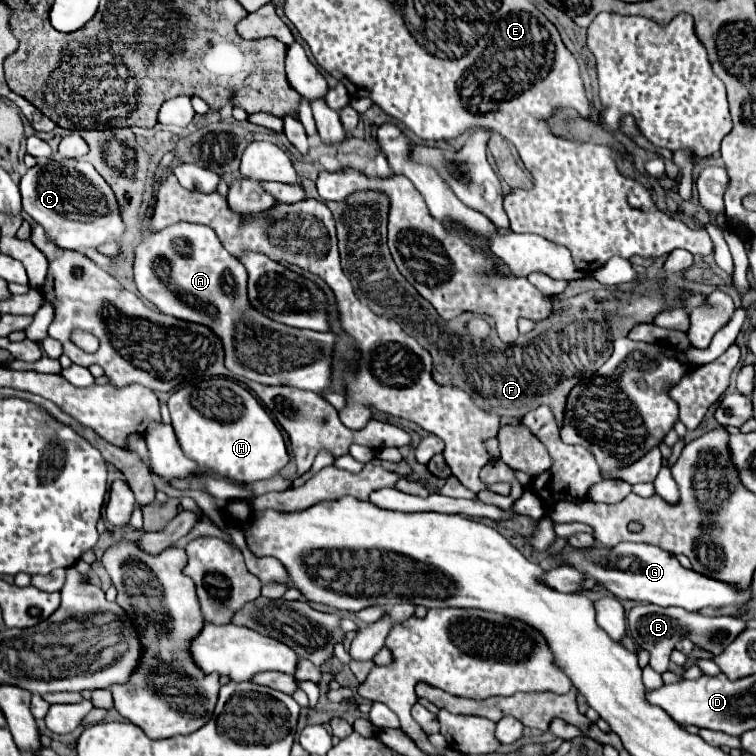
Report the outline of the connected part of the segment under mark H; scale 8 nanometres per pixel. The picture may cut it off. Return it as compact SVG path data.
M214 377L200 387L182 387L168 399L168 409L184 455L196 461L202 471L216 471L236 483L254 483L278 475L290 461L280 429L240 383Z

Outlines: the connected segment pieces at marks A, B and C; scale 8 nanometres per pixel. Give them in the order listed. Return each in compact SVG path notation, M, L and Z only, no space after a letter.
M176 223L148 235L134 249L134 283L142 297L154 303L162 313L172 315L176 319L186 319L188 323L198 323L210 327L218 339L222 339L224 347L224 363L226 369L246 377L250 381L262 385L290 385L296 389L306 389L314 393L322 393L330 385L330 363L332 363L332 347L334 333L318 333L308 329L286 327L284 323L276 323L270 317L254 311L248 303L246 283L248 273L238 259L234 259L218 241L216 233L206 225L196 223Z
M636 605L628 613L628 627L634 643L650 653L650 667L656 673L664 673L670 663L670 651L674 651L676 641L688 637L696 647L720 655L744 629L746 621L738 617L706 617L700 613L690 613L678 607L658 607L658 605Z
M48 159L42 165L34 165L20 179L20 191L24 211L64 249L98 247L116 241L124 233L124 221L112 189L84 159Z

